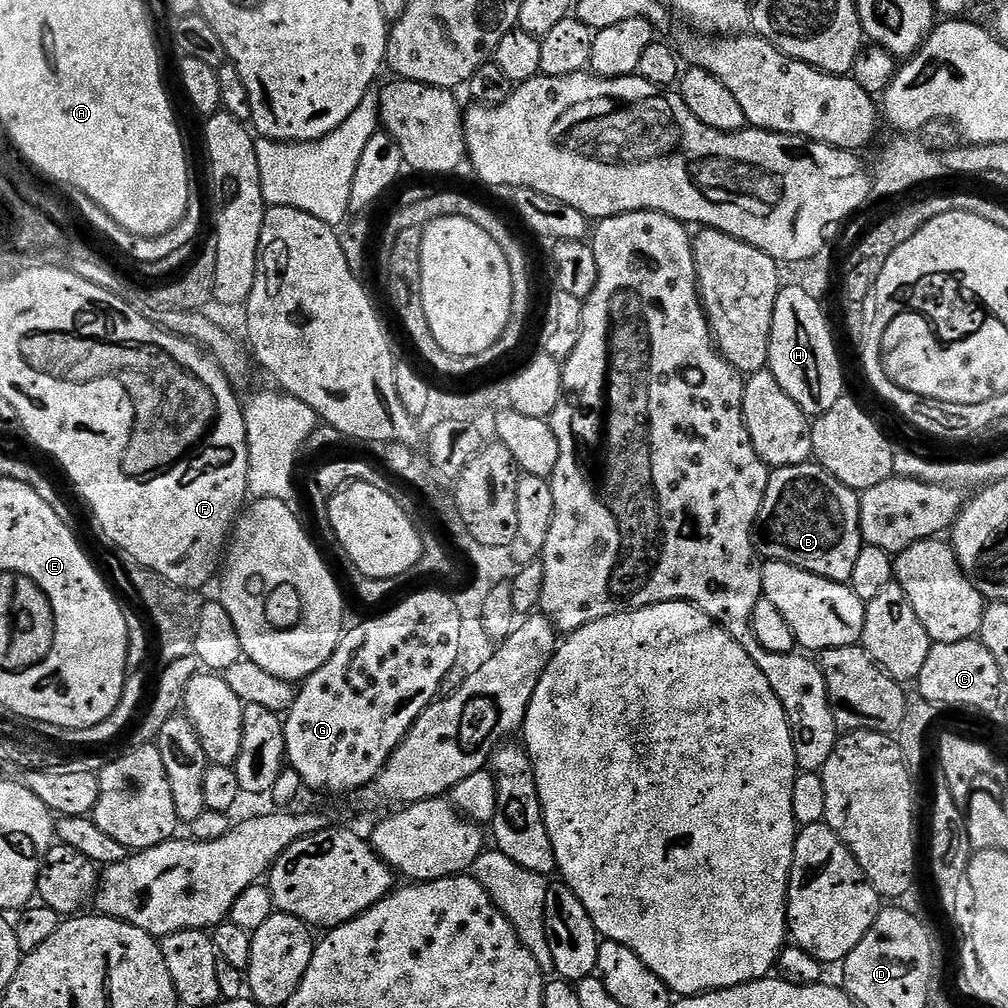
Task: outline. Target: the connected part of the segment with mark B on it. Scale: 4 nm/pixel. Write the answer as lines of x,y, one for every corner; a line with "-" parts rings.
815,462
773,468
768,477
762,506
758,510
752,545
765,561
786,562
790,566
798,566
798,570
818,574
839,584
848,584
854,574
858,554
865,545
860,529
860,496
854,489
842,486
838,478
831,476

